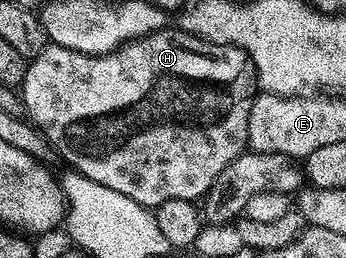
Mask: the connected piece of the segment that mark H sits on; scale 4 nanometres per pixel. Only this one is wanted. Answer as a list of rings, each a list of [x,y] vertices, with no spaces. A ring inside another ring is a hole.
[[[164,27],[157,30],[156,33],[146,33],[144,37],[137,37],[126,44],[120,45],[118,49],[112,50],[111,53],[82,53],[81,51],[75,51],[69,47],[61,47],[60,45],[48,43],[36,57],[30,58],[27,66],[27,74],[23,76],[21,96],[23,98],[23,107],[26,116],[29,118],[31,124],[43,134],[43,138],[52,145],[56,154],[58,154],[60,158],[64,157],[64,159],[71,164],[68,166],[70,166],[74,172],[85,175],[89,179],[93,179],[93,183],[101,183],[105,187],[113,187],[113,191],[121,191],[121,195],[129,195],[129,199],[133,199],[133,203],[141,203],[148,207],[158,207],[158,205],[165,203],[169,199],[195,201],[196,199],[202,198],[211,190],[211,184],[217,179],[217,175],[221,175],[221,171],[225,171],[225,167],[229,167],[229,163],[233,163],[233,159],[237,159],[245,152],[248,148],[247,128],[249,127],[249,111],[253,107],[257,96],[257,78],[255,75],[255,64],[251,62],[251,56],[248,55],[244,49],[239,49],[236,45],[218,45],[212,41],[201,39],[192,33],[186,33],[185,30],[178,27]]]

